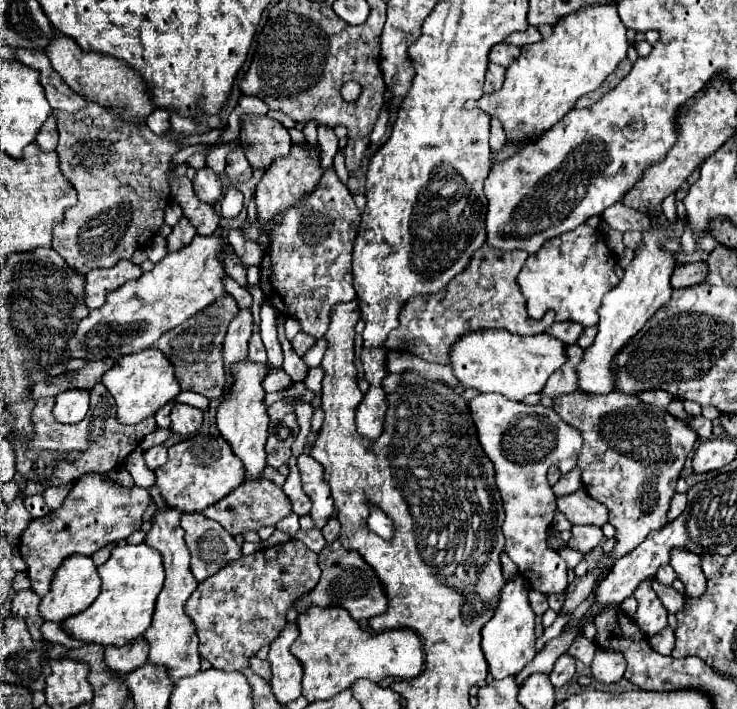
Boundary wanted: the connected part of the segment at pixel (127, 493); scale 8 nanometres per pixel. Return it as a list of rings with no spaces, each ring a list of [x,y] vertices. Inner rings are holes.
[[[88,472],[78,478],[60,512],[54,510],[42,518],[32,520],[20,536],[18,550],[28,566],[32,590],[44,598],[50,590],[54,572],[70,554],[94,554],[108,542],[118,542],[140,530],[142,516],[152,502],[150,488],[140,488],[136,484],[128,488],[102,476],[100,472]]]

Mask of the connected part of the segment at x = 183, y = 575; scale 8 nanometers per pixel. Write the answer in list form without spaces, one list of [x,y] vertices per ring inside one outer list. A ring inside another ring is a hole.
[[[164,510],[158,512],[152,520],[152,528],[146,536],[146,544],[152,546],[162,554],[164,570],[166,570],[166,582],[164,590],[160,592],[156,600],[156,612],[150,630],[146,632],[146,642],[150,646],[148,662],[150,664],[162,664],[166,668],[166,674],[172,682],[178,682],[184,676],[192,676],[200,672],[200,654],[198,654],[198,636],[194,630],[194,624],[190,618],[186,618],[184,604],[190,598],[190,594],[196,590],[198,582],[190,572],[190,552],[184,544],[184,530],[180,526],[182,512],[178,510]]]

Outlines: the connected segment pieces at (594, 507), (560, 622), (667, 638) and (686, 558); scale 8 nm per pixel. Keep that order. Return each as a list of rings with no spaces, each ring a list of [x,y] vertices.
[[[584,488],[558,498],[558,510],[564,512],[572,524],[604,526],[608,522],[608,508],[590,498]]]
[[[559,612],[556,620],[552,625],[544,629],[542,636],[536,639],[535,649],[537,652],[542,650],[542,646],[545,645],[546,641],[549,641],[558,635],[560,635],[564,627],[568,624],[572,614],[564,614]]]
[[[672,628],[662,630],[662,634],[656,634],[656,638],[650,640],[650,646],[660,654],[670,656],[670,652],[674,650],[674,630]]]
[[[672,550],[672,568],[686,586],[686,598],[700,598],[706,592],[706,578],[700,568],[700,556],[688,550]]]

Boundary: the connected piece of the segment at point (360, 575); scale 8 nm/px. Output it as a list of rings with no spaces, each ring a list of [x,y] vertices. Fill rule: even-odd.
[[[334,540],[332,544],[328,544],[320,552],[318,564],[322,568],[322,578],[316,584],[316,588],[300,602],[298,612],[302,612],[308,604],[342,606],[342,608],[346,608],[350,612],[352,618],[356,618],[356,620],[370,620],[372,616],[378,616],[378,614],[382,614],[388,608],[388,596],[386,596],[384,584],[380,582],[380,578],[376,576],[372,566],[368,566],[364,562],[364,558],[360,558],[358,552],[346,550],[340,544],[340,540]]]

